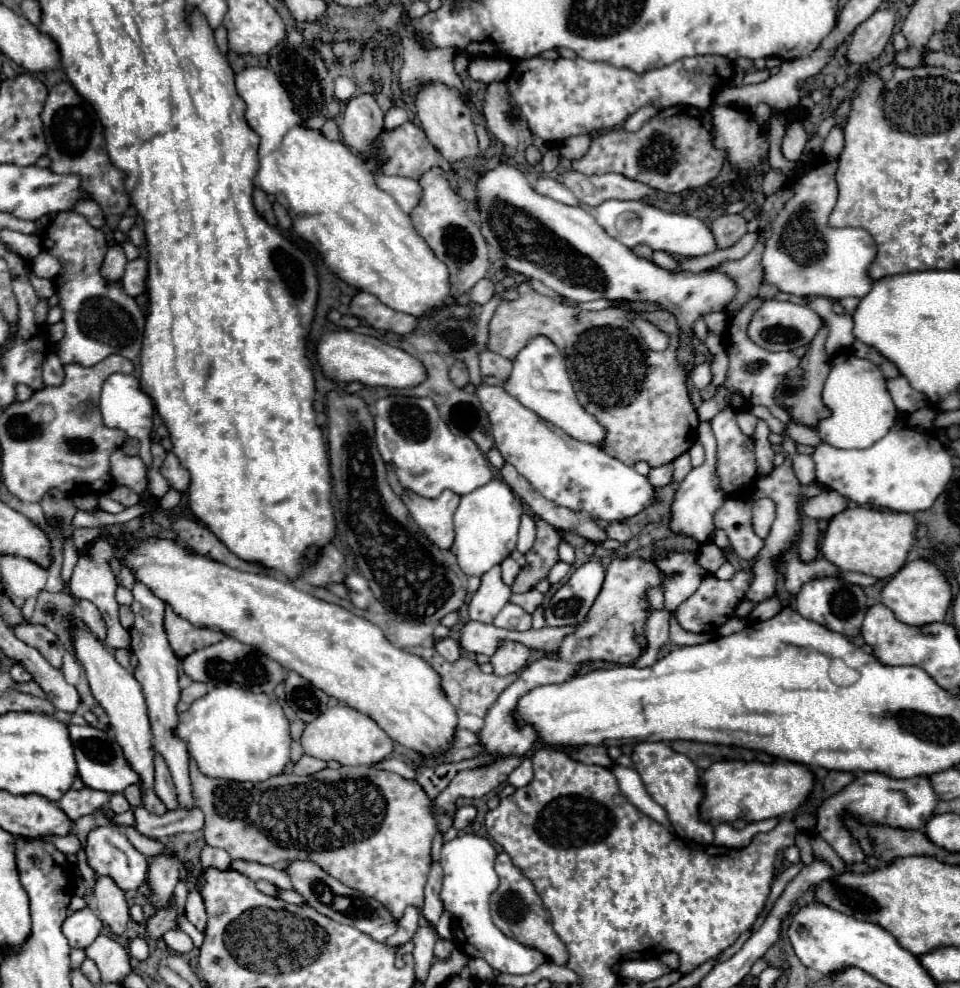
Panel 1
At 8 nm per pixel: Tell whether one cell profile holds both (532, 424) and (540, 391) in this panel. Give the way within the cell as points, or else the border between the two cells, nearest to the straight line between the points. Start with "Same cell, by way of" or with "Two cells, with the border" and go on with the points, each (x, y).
Two cells, with the border (502, 386), (511, 396), (517, 398), (523, 406), (536, 412), (543, 420), (553, 422), (555, 426), (562, 428), (575, 440), (602, 447)

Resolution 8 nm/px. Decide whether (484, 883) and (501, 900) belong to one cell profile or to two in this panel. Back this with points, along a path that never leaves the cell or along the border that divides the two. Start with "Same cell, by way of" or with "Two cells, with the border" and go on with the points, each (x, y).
Two cells, with the border (498, 853), (494, 867), (499, 877), (499, 887), (490, 897), (489, 914), (492, 916), (495, 926), (505, 936), (513, 938)

